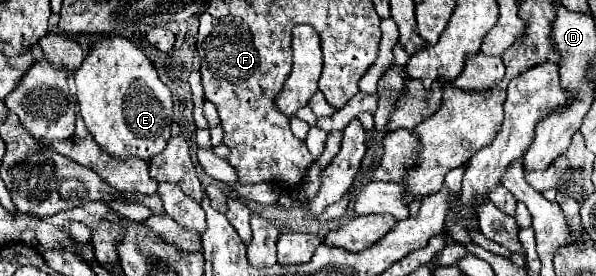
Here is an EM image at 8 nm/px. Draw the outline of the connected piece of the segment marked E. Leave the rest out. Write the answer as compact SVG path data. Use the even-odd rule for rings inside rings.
M121 35L93 43L75 73L79 113L101 149L115 157L141 157L149 161L167 145L171 135L171 91L161 83L149 57Z

